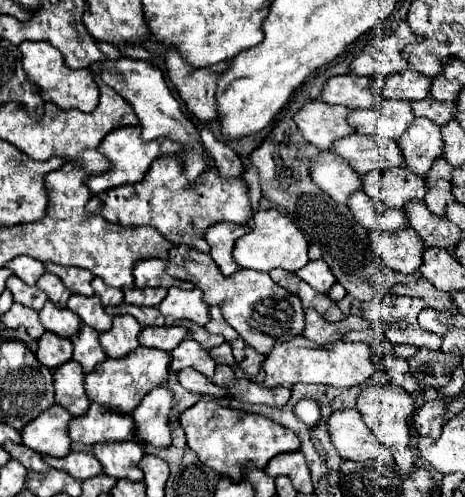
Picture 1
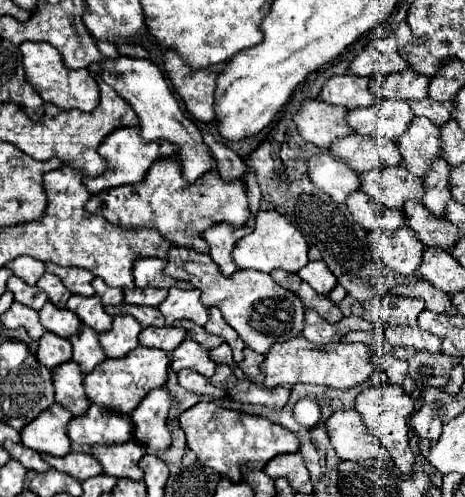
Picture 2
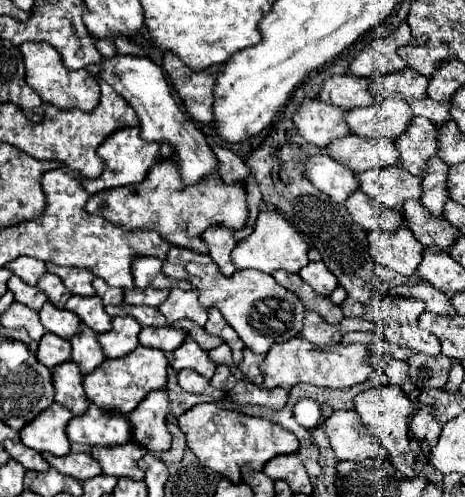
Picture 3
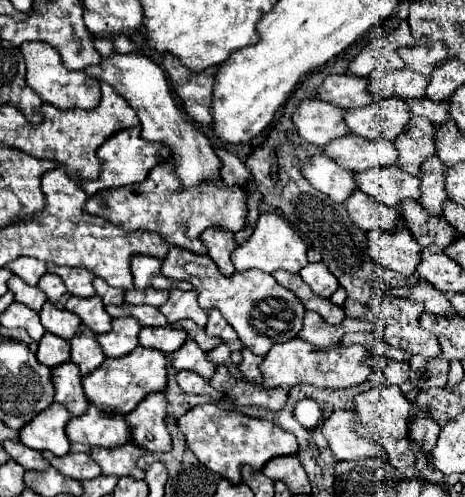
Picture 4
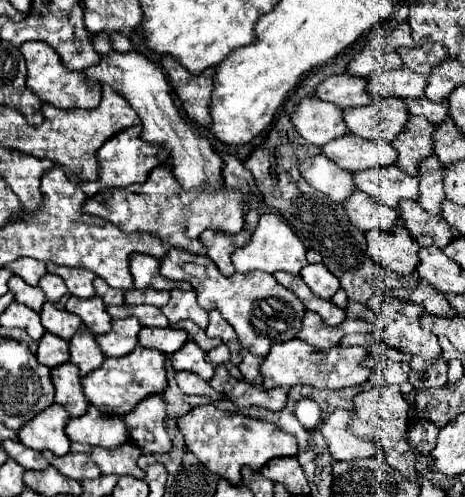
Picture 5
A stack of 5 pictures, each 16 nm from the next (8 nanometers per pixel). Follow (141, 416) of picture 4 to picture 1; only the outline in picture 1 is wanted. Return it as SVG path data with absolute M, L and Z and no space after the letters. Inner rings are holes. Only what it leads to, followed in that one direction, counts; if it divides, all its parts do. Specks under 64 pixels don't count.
M166 384L154 388L144 396L140 406L132 412L132 420L136 424L136 438L152 448L166 448L170 444L170 428L168 414L172 408L172 392Z

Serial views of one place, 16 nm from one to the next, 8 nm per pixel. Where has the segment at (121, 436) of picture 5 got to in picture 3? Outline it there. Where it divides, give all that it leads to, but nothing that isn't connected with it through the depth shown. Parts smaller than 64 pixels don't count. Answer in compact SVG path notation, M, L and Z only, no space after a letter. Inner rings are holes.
M90 404L88 412L68 422L66 434L70 442L88 446L118 446L132 440L126 416L104 412Z

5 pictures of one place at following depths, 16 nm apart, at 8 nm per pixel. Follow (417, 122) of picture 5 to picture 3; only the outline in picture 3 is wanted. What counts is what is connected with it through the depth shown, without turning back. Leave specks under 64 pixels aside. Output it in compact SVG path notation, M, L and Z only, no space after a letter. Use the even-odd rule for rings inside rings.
M412 118L406 132L396 138L396 148L400 152L400 166L414 176L422 176L422 170L428 158L436 156L438 152L438 128L424 118Z

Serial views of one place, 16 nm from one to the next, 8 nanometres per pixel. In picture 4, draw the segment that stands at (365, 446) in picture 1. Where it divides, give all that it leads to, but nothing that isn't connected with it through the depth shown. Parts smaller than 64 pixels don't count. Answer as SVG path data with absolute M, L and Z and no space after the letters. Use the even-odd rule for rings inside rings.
M334 410L330 418L322 422L322 434L328 440L332 456L336 460L364 460L364 458L380 458L382 450L376 440L360 438L352 432L354 412L350 410Z

